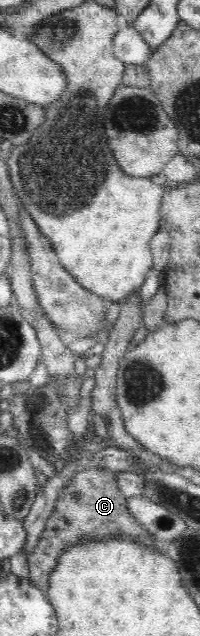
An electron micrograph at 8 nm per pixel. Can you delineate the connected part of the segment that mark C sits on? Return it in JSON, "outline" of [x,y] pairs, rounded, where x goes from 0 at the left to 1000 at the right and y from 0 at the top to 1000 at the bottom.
{"outline":[[[505,733],[425,736],[365,747],[285,783],[265,807],[235,816],[205,846],[175,863],[135,873],[155,917],[230,929],[250,907],[290,890],[295,877],[335,863],[375,857],[440,857],[515,846],[640,846],[640,851],[735,858],[740,863],[815,865],[820,855],[790,851],[710,822],[655,810],[635,797],[635,781],[590,764],[590,741]]]}

